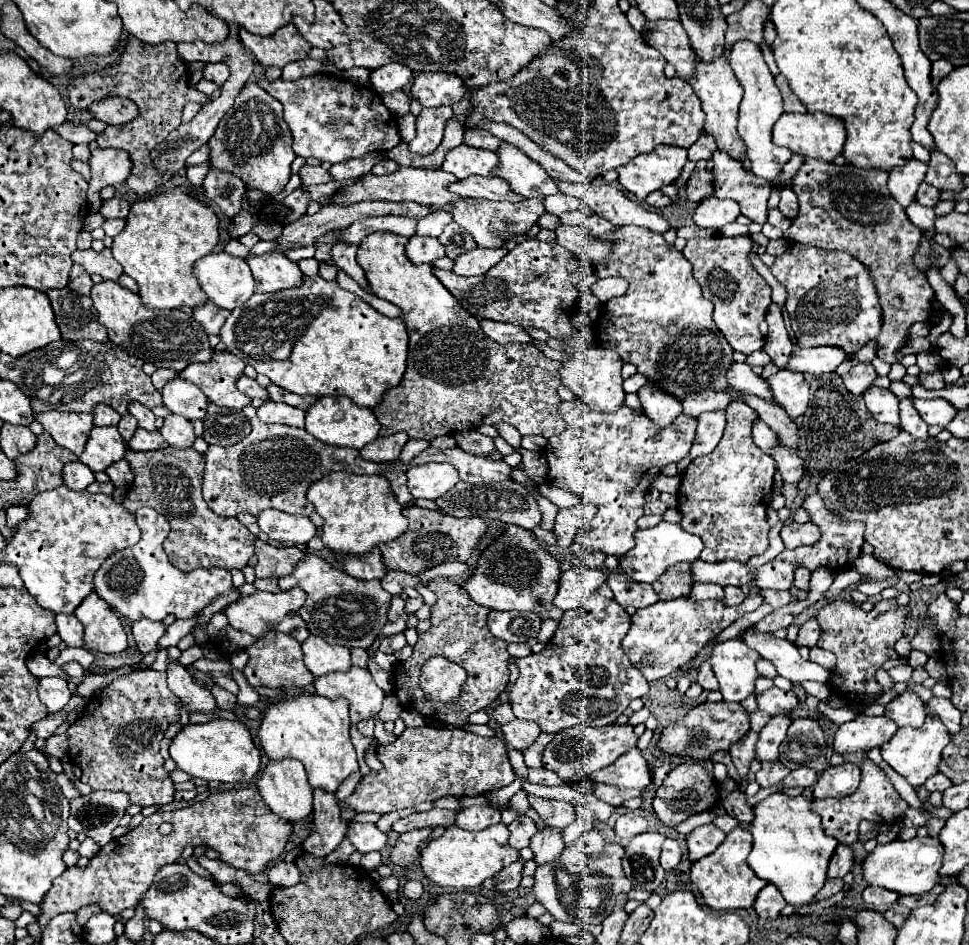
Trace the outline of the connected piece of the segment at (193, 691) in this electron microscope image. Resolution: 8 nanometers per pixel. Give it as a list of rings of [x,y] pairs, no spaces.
[[[167,648],[169,652],[169,668],[167,668],[167,684],[169,690],[181,700],[181,704],[191,712],[205,712],[215,714],[217,702],[211,696],[207,688],[201,688],[193,676],[185,670],[185,666],[177,664],[177,658],[181,656],[179,648]]]

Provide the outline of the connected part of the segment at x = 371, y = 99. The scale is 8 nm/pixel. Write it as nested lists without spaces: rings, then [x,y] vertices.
[[[315,74],[309,78],[301,78],[297,82],[283,82],[283,80],[267,82],[259,78],[257,84],[283,104],[285,122],[293,134],[293,150],[299,156],[305,156],[305,158],[313,156],[321,162],[337,164],[337,162],[347,162],[351,158],[359,158],[367,152],[389,152],[401,142],[397,118],[391,116],[391,112],[387,112],[383,98],[367,86],[355,86],[343,78],[327,76],[327,74]]]

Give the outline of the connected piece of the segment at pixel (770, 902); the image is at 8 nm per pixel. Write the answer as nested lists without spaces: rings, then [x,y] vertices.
[[[767,884],[761,892],[759,892],[759,896],[757,896],[757,900],[755,900],[755,912],[761,916],[761,918],[777,918],[779,916],[779,912],[785,908],[785,900],[783,900],[783,896],[779,896],[779,890],[773,886],[773,884]]]

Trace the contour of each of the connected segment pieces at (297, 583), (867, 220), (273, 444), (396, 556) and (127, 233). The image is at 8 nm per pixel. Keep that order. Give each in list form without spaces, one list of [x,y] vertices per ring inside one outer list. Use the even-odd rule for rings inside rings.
[[[309,554],[291,576],[279,580],[281,590],[301,588],[307,592],[307,602],[299,610],[307,622],[311,634],[323,638],[327,644],[347,648],[371,648],[379,638],[381,628],[387,624],[387,610],[391,606],[391,594],[381,588],[379,580],[357,580],[349,574],[331,568],[323,558]]]
[[[805,160],[791,180],[791,188],[799,196],[799,216],[785,232],[785,238],[815,248],[845,250],[871,270],[883,308],[877,356],[883,362],[893,364],[893,354],[907,342],[907,328],[915,322],[925,322],[931,316],[935,294],[927,276],[919,274],[911,258],[919,244],[921,230],[891,196],[887,176],[889,174],[879,168],[861,170],[853,164]]]
[[[249,404],[243,408],[251,422],[251,434],[235,446],[209,446],[205,456],[203,498],[209,508],[219,516],[237,516],[241,512],[259,516],[267,508],[275,508],[293,516],[311,516],[313,504],[307,502],[307,488],[327,476],[331,470],[351,470],[353,474],[381,476],[391,470],[391,462],[377,464],[361,458],[355,448],[331,448],[303,428],[291,428],[281,424],[265,424],[257,418],[255,408]]]
[[[405,506],[403,514],[409,520],[409,528],[399,540],[379,544],[383,562],[389,570],[401,570],[409,574],[421,574],[433,566],[445,562],[467,562],[481,538],[487,534],[487,524],[481,516],[471,518],[455,518],[451,514],[433,512],[419,506]]]
[[[185,186],[133,202],[127,226],[115,236],[111,250],[123,266],[123,272],[139,284],[139,296],[147,308],[195,308],[207,302],[207,296],[193,276],[193,264],[217,246],[217,222],[215,212],[189,196]]]

